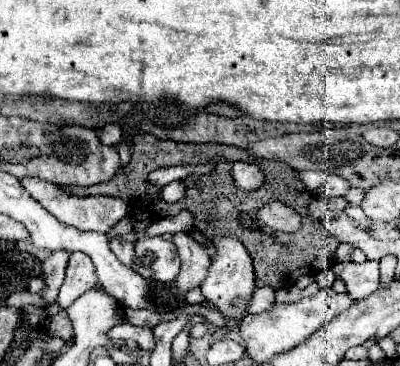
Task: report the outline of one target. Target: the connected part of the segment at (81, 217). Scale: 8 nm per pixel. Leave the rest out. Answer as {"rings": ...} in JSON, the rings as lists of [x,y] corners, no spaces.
{"rings":[[[25,178],[21,180],[21,184],[25,186],[25,190],[37,200],[41,202],[41,206],[45,206],[57,220],[71,224],[79,230],[95,230],[95,232],[107,232],[117,220],[125,218],[129,214],[129,206],[125,200],[121,198],[113,198],[113,196],[87,196],[87,198],[79,198],[79,196],[71,196],[67,192],[63,192],[59,186],[51,184],[51,182],[43,182],[39,178]]]}

